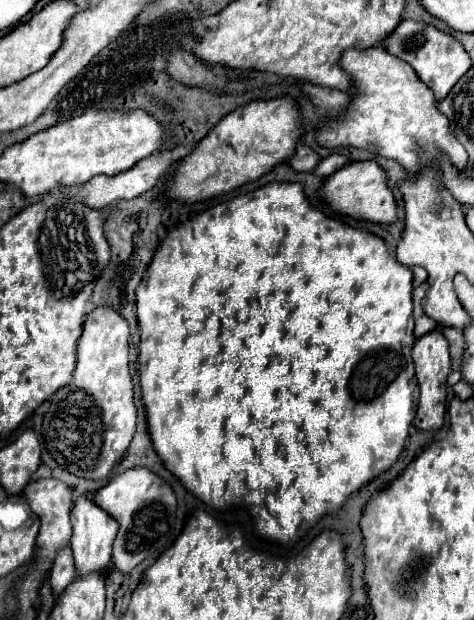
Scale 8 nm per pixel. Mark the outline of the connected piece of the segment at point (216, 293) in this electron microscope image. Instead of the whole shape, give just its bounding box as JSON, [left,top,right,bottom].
[136,183,418,545]

